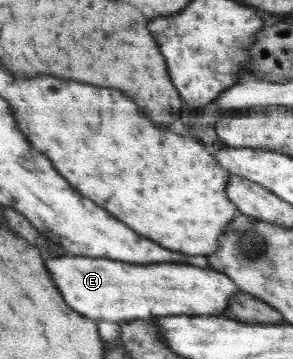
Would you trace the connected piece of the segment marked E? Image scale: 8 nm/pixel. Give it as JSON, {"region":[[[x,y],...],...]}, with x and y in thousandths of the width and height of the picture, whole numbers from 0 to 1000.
{"region":[[[205,710],[157,716],[154,741],[171,758],[177,783],[215,822],[218,838],[242,861],[311,886],[311,891],[369,891],[399,897],[461,889],[512,889],[560,880],[696,880],[765,877],[765,855],[778,850],[785,827],[812,805],[792,777],[737,752],[696,752],[648,735],[464,735],[382,727],[369,719],[300,719],[280,713]]]}

